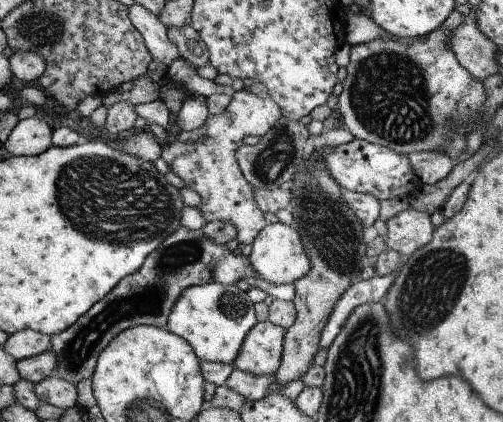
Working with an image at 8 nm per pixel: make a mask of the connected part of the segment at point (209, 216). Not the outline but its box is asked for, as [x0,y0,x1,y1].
[161,87,279,244]

